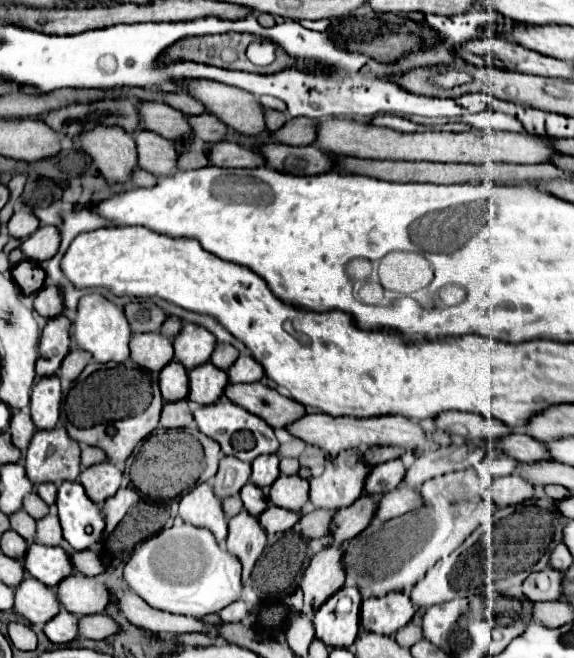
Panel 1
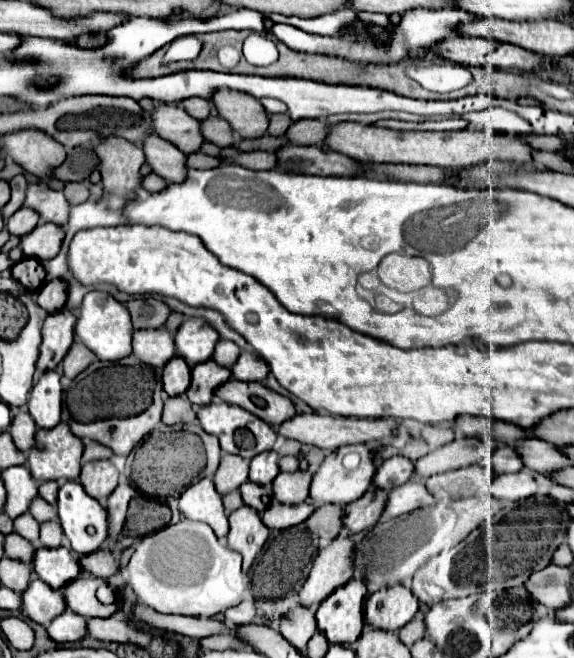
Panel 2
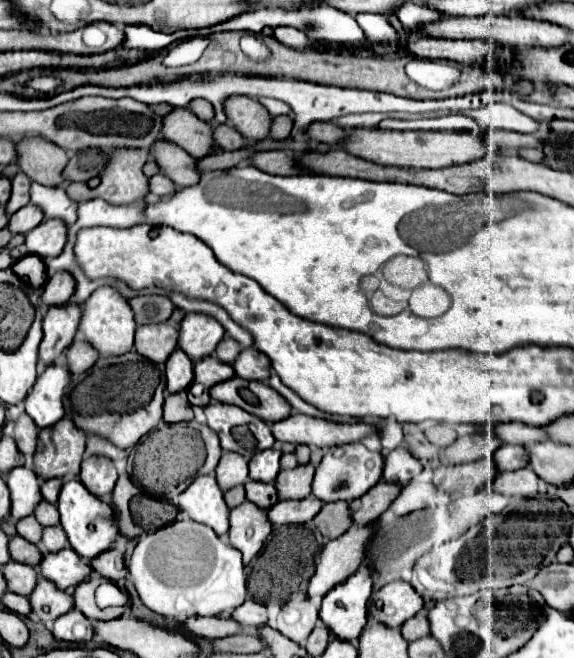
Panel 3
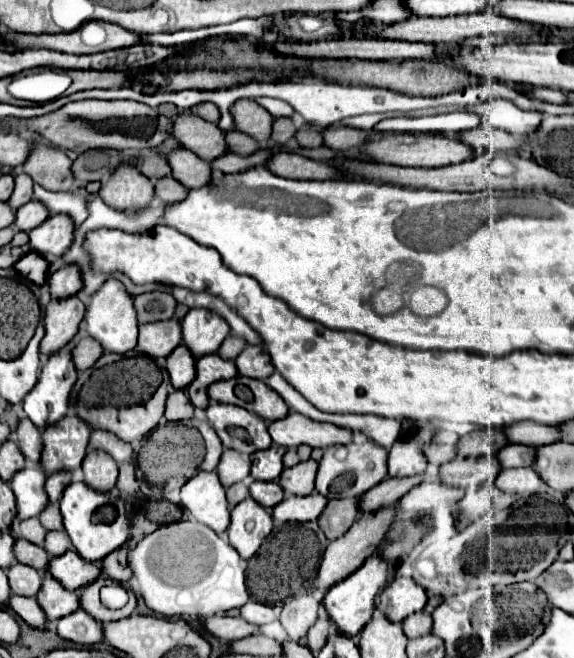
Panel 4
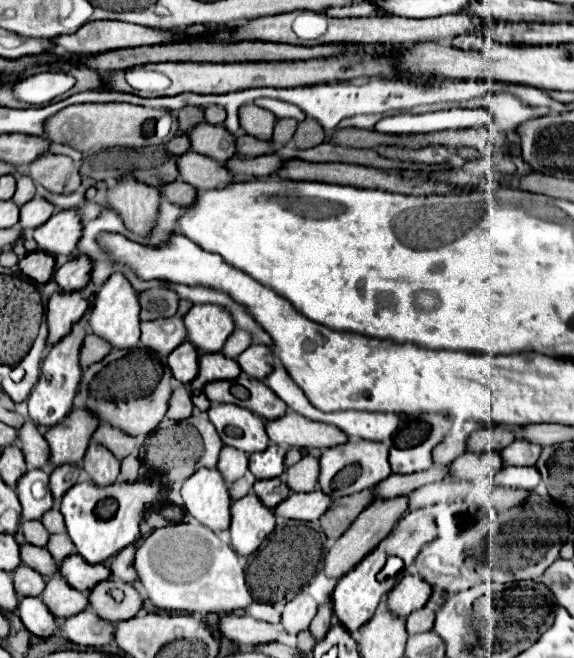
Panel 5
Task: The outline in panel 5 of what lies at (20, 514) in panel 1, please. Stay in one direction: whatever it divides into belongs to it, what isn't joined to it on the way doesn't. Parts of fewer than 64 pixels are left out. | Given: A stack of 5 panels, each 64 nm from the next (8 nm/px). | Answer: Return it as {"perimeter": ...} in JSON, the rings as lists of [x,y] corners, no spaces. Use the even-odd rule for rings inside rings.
{"perimeter":[[[28,520],[28,522],[22,522],[20,524],[24,536],[26,536],[26,542],[34,544],[34,546],[46,546],[48,542],[48,532],[46,528],[42,526],[40,520]]]}

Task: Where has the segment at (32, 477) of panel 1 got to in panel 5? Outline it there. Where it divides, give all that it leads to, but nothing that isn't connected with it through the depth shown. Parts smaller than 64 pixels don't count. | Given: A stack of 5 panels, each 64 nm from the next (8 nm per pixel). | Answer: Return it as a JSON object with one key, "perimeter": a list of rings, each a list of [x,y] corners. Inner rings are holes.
{"perimeter":[[[72,410],[60,424],[52,426],[44,438],[50,446],[50,464],[78,466],[84,458],[88,442],[98,426],[98,420],[86,410]]]}

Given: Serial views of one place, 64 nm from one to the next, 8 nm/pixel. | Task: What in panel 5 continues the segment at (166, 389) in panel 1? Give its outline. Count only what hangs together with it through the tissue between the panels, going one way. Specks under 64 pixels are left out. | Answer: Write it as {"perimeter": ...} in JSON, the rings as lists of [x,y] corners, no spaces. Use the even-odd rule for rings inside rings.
{"perimeter":[[[190,342],[180,344],[170,356],[168,366],[180,384],[190,384],[198,374],[198,352]]]}

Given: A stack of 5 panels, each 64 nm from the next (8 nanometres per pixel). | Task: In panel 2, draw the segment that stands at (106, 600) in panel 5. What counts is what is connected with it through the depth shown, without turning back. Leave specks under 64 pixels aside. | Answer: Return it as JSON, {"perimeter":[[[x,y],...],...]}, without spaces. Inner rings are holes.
{"perimeter":[[[94,576],[74,578],[72,582],[68,582],[64,586],[66,606],[84,618],[94,618],[94,616],[106,618],[106,616],[110,616],[112,612],[116,612],[116,604],[102,604],[96,598],[96,588],[102,584],[104,584],[104,580],[94,578]]]}

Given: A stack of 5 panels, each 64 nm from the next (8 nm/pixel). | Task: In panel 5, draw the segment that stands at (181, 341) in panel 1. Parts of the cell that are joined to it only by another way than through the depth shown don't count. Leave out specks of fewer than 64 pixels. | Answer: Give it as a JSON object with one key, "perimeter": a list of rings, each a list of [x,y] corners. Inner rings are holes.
{"perimeter":[[[198,304],[192,306],[190,312],[184,316],[186,324],[186,340],[194,344],[200,354],[220,352],[226,338],[234,330],[234,322],[230,314],[214,304]]]}

